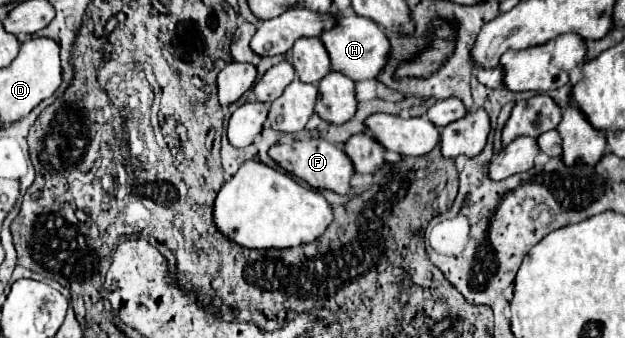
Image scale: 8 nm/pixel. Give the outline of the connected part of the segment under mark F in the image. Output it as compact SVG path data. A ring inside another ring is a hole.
M310 139L310 141L294 141L284 145L270 147L270 157L288 173L304 179L314 189L330 189L334 193L346 195L350 191L350 179L354 175L354 165L348 159L348 155L336 147L334 143L328 143L326 139Z

